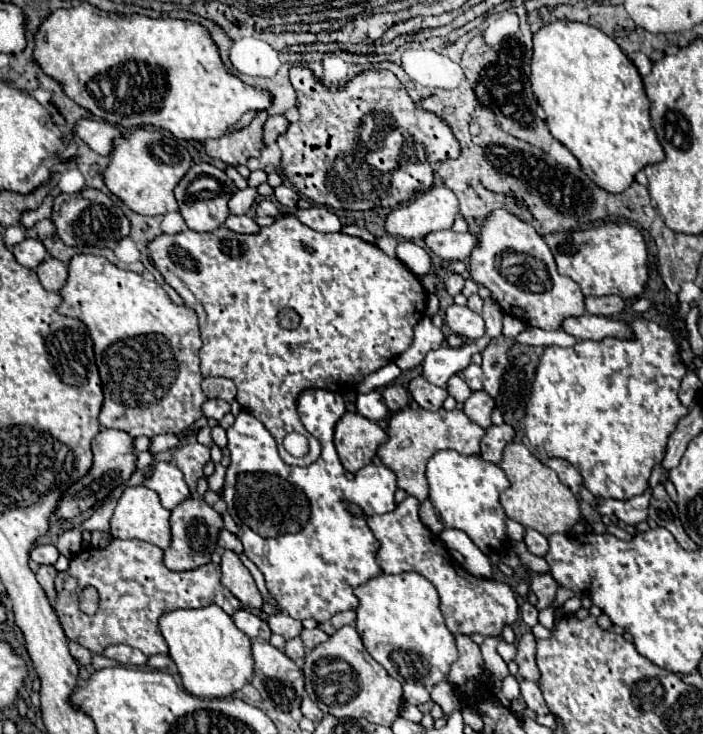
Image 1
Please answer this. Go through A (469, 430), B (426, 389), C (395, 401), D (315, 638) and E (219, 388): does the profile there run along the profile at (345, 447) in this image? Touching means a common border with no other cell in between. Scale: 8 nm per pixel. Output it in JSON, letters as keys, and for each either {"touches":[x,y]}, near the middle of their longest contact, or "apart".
{"A":{"touches":[383,442]},"B":"apart","C":"apart","D":"apart","E":"apart"}

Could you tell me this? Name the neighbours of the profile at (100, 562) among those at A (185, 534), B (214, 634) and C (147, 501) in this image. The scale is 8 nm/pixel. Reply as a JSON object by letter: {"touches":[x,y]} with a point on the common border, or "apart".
{"A":{"touches":[179,570]},"B":{"touches":[185,608]},"C":{"touches":[140,540]}}

